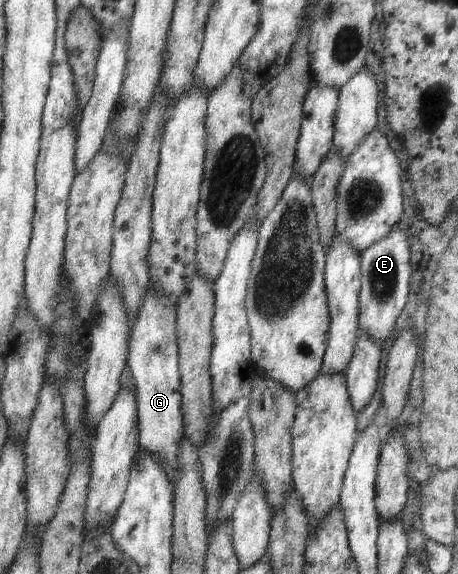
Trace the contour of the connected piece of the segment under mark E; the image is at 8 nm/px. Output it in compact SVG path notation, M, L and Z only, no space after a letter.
M396 224L382 240L360 252L359 257L361 275L357 328L380 346L381 342L391 336L395 320L410 296L409 278L412 269L407 238Z

